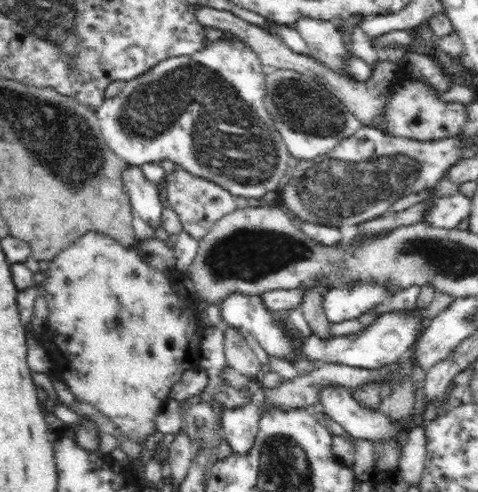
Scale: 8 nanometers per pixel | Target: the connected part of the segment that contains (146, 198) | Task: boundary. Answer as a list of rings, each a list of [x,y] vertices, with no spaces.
[[[128,166],[121,172],[124,190],[129,196],[133,215],[147,222],[153,230],[163,225],[161,201],[157,184],[147,180],[141,166]]]

